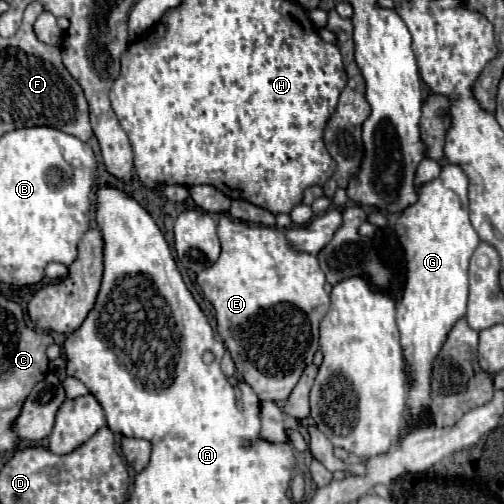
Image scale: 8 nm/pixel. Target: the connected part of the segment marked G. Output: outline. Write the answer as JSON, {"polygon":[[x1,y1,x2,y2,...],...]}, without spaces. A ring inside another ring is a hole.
{"polygon":[[446,164,436,180,420,186,418,202,398,216,396,234,406,260,406,286,402,300,396,306,402,354,412,380,406,410,412,418,418,418,430,406,434,360,446,342,450,328,466,314,468,260,480,244,480,238,470,224,466,174,458,166]]}

